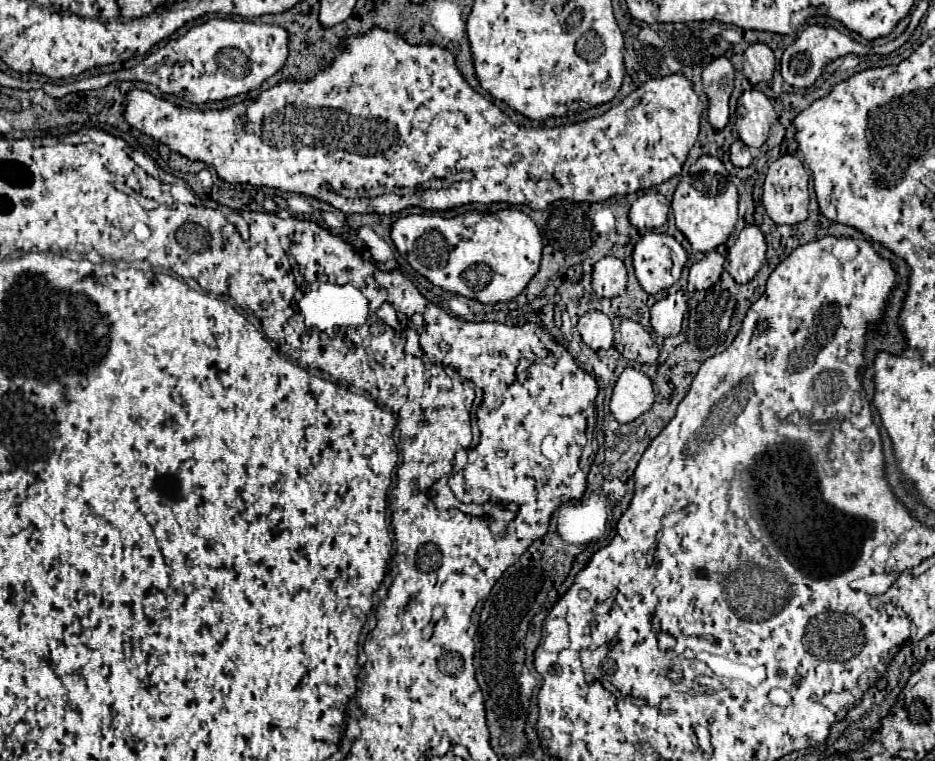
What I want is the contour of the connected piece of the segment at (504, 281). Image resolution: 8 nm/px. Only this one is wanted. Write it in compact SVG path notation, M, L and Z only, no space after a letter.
M515 208L499 210L499 212L477 212L477 214L479 214L479 218L473 226L465 226L461 222L465 218L465 214L457 214L457 216L441 216L441 214L403 216L391 226L391 238L393 238L399 254L405 256L407 262L421 276L425 276L431 284L435 284L443 290L461 294L465 298L479 300L483 304L509 302L517 294L521 294L521 290L529 284L529 280L539 270L541 250L543 250L541 232L527 214L523 214L521 210L515 210Z

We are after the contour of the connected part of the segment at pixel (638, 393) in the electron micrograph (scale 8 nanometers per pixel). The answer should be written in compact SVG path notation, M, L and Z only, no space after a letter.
M629 366L615 382L611 396L611 414L621 424L633 422L653 406L653 398L655 394L651 378L645 372Z

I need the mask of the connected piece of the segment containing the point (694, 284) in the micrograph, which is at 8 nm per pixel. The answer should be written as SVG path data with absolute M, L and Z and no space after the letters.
M711 250L705 254L703 260L695 262L691 266L691 272L689 272L689 290L695 292L695 290L705 290L705 288L711 288L719 276L721 276L721 270L723 270L723 262L725 258L717 252L717 250Z

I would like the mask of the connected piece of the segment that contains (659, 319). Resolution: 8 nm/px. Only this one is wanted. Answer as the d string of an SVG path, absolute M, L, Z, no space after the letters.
M675 290L665 298L657 300L651 308L651 326L659 336L675 336L681 330L683 316L687 312L689 294L687 290Z

